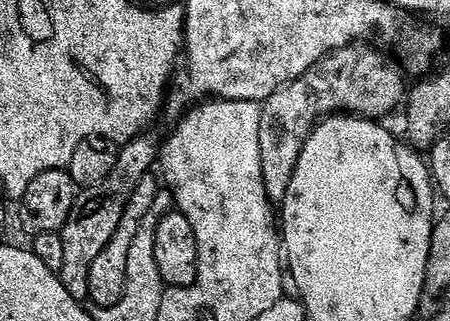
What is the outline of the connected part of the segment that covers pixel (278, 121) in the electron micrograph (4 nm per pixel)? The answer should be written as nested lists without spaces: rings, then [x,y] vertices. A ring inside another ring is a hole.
[[[351,45],[333,51],[312,65],[308,73],[287,83],[261,104],[260,153],[266,192],[271,203],[278,205],[286,198],[288,185],[292,185],[296,161],[300,161],[300,153],[308,137],[322,120],[345,113],[360,119],[382,121],[385,115],[403,106],[408,94],[407,76],[395,60],[394,64],[384,52],[377,49],[382,50],[374,45]]]

